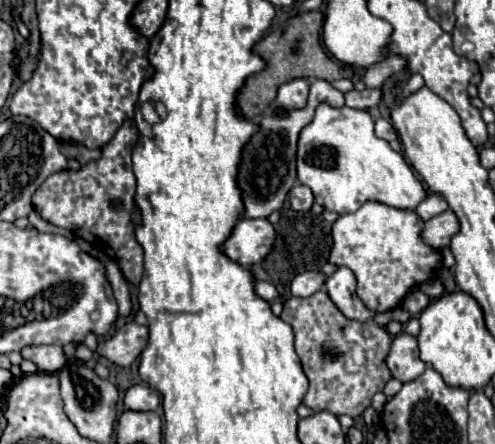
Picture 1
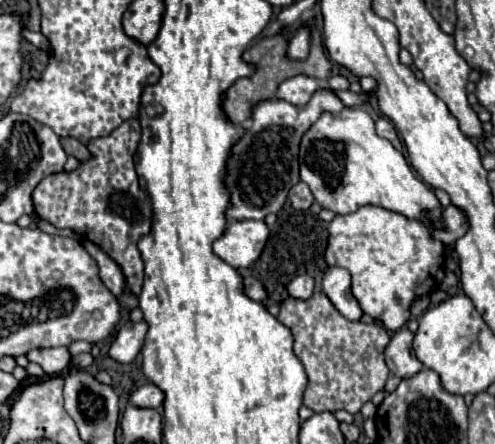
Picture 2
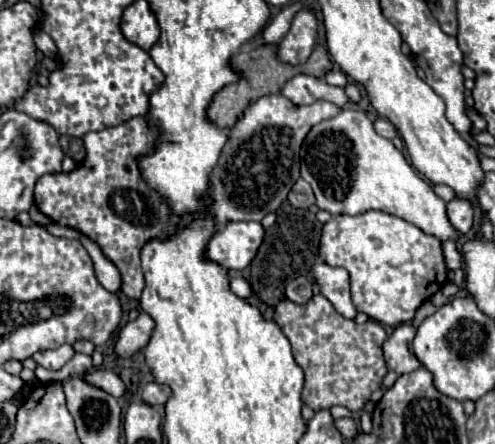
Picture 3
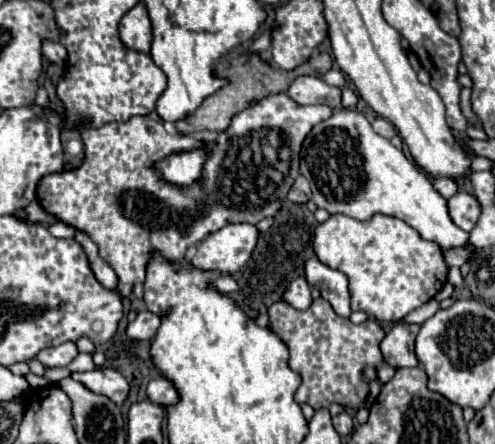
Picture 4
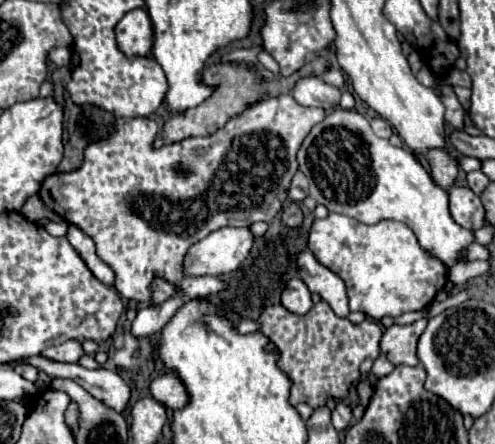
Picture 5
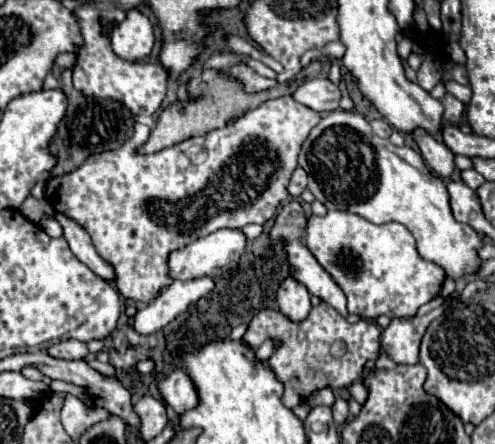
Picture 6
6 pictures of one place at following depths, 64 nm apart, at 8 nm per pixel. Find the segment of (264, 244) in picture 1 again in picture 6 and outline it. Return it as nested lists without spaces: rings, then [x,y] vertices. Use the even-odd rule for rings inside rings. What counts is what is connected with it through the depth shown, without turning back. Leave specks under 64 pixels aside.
[[[216,230],[192,244],[188,248],[182,248],[180,252],[172,252],[168,258],[168,266],[172,268],[172,278],[174,280],[190,280],[198,276],[222,276],[230,272],[232,268],[238,266],[240,256],[244,254],[246,248],[246,236],[242,230]]]

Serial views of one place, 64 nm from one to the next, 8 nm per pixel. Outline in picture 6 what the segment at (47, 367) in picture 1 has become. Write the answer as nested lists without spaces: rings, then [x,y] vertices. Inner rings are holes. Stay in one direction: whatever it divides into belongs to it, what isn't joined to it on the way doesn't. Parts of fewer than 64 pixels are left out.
[[[64,340],[48,348],[48,354],[62,360],[84,360],[88,356],[88,348],[80,340]]]

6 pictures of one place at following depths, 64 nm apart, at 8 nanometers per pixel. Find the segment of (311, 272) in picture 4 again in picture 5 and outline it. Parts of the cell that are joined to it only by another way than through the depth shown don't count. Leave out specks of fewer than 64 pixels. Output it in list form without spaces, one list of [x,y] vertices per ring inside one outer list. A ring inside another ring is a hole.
[[[300,252],[298,254],[298,264],[300,264],[300,278],[308,284],[310,292],[316,292],[322,296],[324,302],[332,306],[332,310],[338,316],[348,316],[348,296],[346,296],[346,286],[338,274],[322,266],[310,252]]]

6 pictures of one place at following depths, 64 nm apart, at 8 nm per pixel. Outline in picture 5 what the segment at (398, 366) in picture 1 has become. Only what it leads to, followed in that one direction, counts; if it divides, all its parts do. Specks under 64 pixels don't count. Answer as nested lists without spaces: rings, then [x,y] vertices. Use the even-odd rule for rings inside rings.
[[[422,318],[422,320],[408,324],[408,326],[394,324],[384,332],[382,342],[380,342],[380,350],[394,366],[398,366],[398,364],[416,366],[418,364],[416,342],[426,328],[426,320],[428,318]]]

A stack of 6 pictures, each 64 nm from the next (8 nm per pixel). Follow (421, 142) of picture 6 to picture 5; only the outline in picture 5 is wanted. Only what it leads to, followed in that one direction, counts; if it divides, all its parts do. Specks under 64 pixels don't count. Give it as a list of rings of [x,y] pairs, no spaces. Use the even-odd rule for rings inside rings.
[[[432,150],[428,154],[428,164],[430,164],[430,174],[434,178],[434,182],[442,188],[442,190],[450,190],[456,182],[458,176],[458,164],[456,158],[450,156],[444,150]]]

